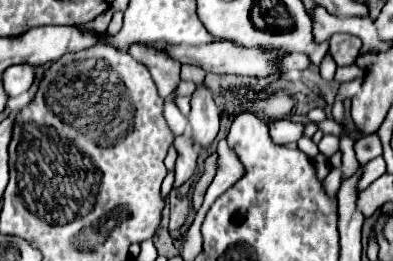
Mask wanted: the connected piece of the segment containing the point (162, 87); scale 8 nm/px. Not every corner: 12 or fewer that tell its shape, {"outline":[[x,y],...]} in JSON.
{"outline":[[145,45],[129,53],[147,69],[167,97],[179,83],[181,65]]}

